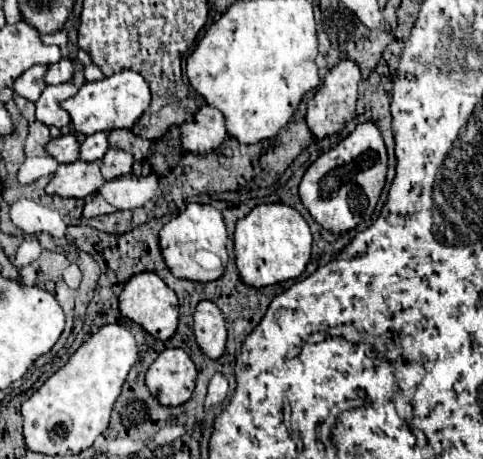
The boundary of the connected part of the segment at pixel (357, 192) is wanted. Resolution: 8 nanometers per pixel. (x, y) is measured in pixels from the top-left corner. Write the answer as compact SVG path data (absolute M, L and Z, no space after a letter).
M367 121L343 139L335 149L323 153L303 175L299 195L311 217L331 233L355 229L373 215L379 195L385 187L387 151L379 129Z

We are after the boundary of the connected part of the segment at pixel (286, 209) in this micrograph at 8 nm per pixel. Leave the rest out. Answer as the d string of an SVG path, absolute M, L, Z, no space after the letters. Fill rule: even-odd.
M263 203L237 221L235 257L239 277L245 285L265 287L299 277L311 259L313 235L303 215L285 203Z

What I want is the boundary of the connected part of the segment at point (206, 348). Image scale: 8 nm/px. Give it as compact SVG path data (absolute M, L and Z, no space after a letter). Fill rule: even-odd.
M201 301L193 317L193 331L199 347L211 359L219 359L225 353L227 329L221 311L211 301Z

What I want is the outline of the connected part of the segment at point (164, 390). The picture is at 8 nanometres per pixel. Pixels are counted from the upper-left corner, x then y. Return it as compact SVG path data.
M165 349L147 369L145 381L161 405L183 405L195 389L197 369L183 349Z

